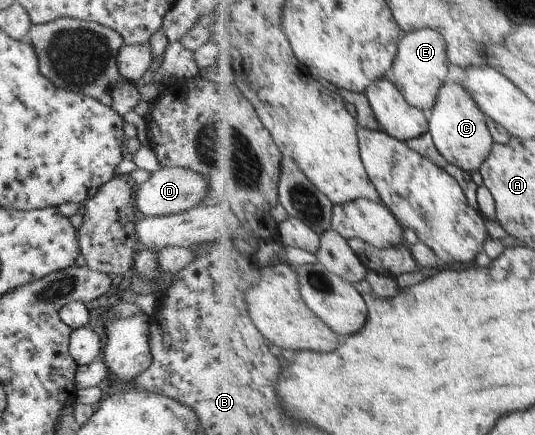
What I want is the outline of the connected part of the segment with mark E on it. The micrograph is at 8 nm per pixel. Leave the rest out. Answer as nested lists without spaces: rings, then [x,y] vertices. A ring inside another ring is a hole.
[[[417,29],[403,36],[388,77],[398,84],[413,106],[429,112],[438,102],[439,91],[447,82],[449,62],[446,38],[435,29]]]

